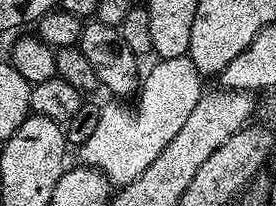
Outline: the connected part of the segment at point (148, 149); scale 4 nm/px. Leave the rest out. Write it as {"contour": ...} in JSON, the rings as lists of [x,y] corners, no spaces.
{"contour":[[[190,56],[159,59],[155,63],[142,78],[135,111],[121,104],[124,103],[121,101],[102,104],[95,132],[78,146],[80,162],[102,172],[112,186],[132,184],[141,177],[185,125],[186,118],[193,113],[204,92],[205,87],[201,85],[203,77]]]}

